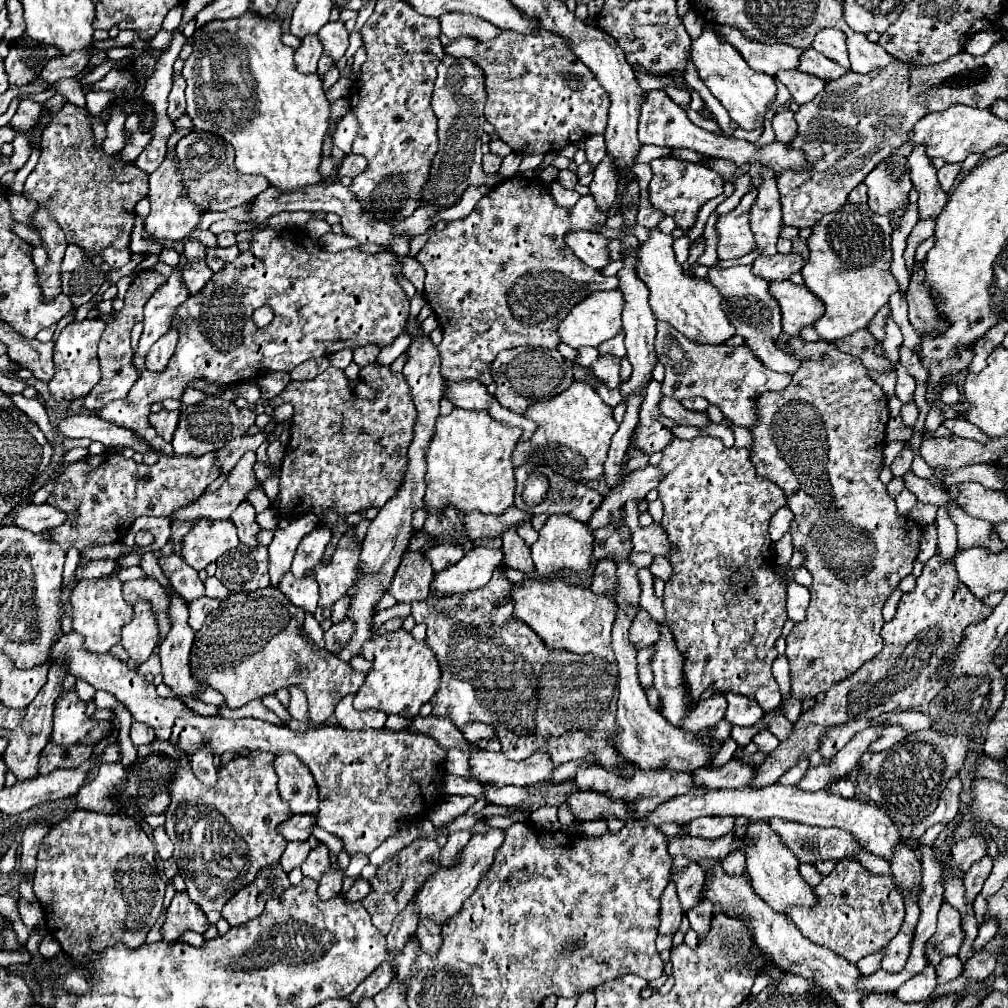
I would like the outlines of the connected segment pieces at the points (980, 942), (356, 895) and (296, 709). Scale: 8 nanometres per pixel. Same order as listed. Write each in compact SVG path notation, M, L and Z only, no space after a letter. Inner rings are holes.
M996 918L987 919L980 927L978 936L973 943L973 951L977 953L981 951L990 939L997 933Z
M357 878L355 884L349 888L349 892L345 894L345 898L347 898L347 900L363 900L369 892L371 892L369 882L367 882L365 878Z
M289 686L291 692L291 700L289 700L289 714L297 720L307 722L307 700L305 700L305 692L301 692L301 688L297 686Z

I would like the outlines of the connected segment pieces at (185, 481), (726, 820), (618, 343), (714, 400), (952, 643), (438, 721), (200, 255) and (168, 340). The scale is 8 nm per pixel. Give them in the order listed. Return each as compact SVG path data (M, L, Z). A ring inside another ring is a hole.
M103 452L99 456L85 456L83 460L75 464L67 464L65 470L59 474L59 482L49 496L47 504L61 508L69 514L69 520L61 524L59 528L51 530L51 538L59 544L65 544L69 548L71 544L77 550L83 550L87 544L109 544L121 540L121 536L127 532L127 528L133 524L139 516L171 516L171 512L177 512L177 508L185 508L185 504L193 504L197 496L205 492L205 488L217 478L221 472L221 466L217 464L217 452L207 452L205 456L161 456L155 466L137 464L135 460L127 460L117 452ZM79 510L77 524L71 524L73 512Z
M703 816L697 820L691 820L687 824L687 832L691 836L701 836L701 838L721 838L725 834L729 834L735 826L735 820L729 816Z
M619 332L617 338L613 340L607 340L601 348L599 348L599 354L615 354L619 358L625 356L625 344L623 344L623 332Z
M663 320L657 322L655 336L655 352L659 362L665 366L665 382L663 394L675 400L683 400L689 396L703 396L709 404L715 404L723 410L723 414L739 426L751 428L757 420L755 398L767 390L783 390L789 384L789 374L779 374L767 370L753 352L749 352L747 344L727 346L727 344L697 344L681 332L673 330L671 324Z
M937 552L929 562L923 564L915 590L903 594L893 620L881 630L885 648L873 660L857 668L853 676L833 684L823 702L817 702L811 710L801 712L791 736L767 756L765 764L757 768L757 780L753 780L751 788L763 788L777 782L779 776L797 764L801 756L819 752L821 734L827 732L829 726L843 726L857 718L877 718L879 714L891 710L919 708L929 704L941 692L945 686L943 680L933 678L937 666L945 654L961 642L963 630L969 624L987 618L993 610L983 600L977 600L973 592L965 588L965 584L961 584L953 560L955 556L945 560Z
M417 716L417 718L409 724L409 730L429 734L429 736L433 736L443 748L447 748L447 750L459 748L459 750L465 752L467 756L471 756L473 752L483 752L483 748L479 748L477 744L465 740L465 738L463 738L463 732L461 732L461 730L453 724L453 720L449 720L449 718L435 718L435 716L421 718L421 716Z
M187 240L185 250L181 254L185 260L205 260L207 258L207 248L199 240Z
M169 328L167 334L163 334L149 350L147 358L145 358L145 366L147 370L163 370L175 350L177 344L177 328Z

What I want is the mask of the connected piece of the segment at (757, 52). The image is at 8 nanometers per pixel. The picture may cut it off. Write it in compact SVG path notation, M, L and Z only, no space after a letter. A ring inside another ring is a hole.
M703 24L703 28L717 28L717 32L721 32L721 36L725 36L725 40L729 40L729 44L733 44L733 48L737 48L737 52L741 52L741 56L753 70L767 72L771 76L775 76L779 70L797 68L797 60L803 52L803 50L797 50L797 48L785 46L785 44L769 46L769 44L761 44L757 40L749 40L749 38L741 36L741 32L737 32L737 28L729 28L729 26L721 26L721 24Z

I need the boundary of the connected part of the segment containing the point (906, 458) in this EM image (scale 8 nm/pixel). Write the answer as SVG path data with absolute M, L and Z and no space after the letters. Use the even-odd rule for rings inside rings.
M903 448L903 450L899 452L899 456L897 456L897 458L893 460L893 464L891 464L893 476L903 476L905 472L909 472L909 470L911 470L911 462L913 462L913 450Z

